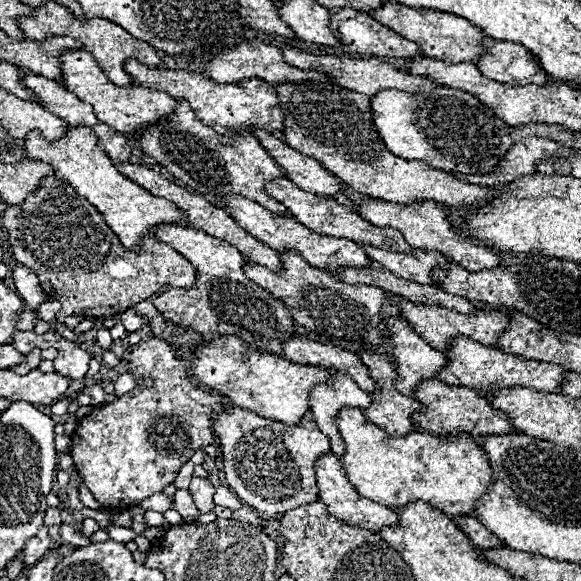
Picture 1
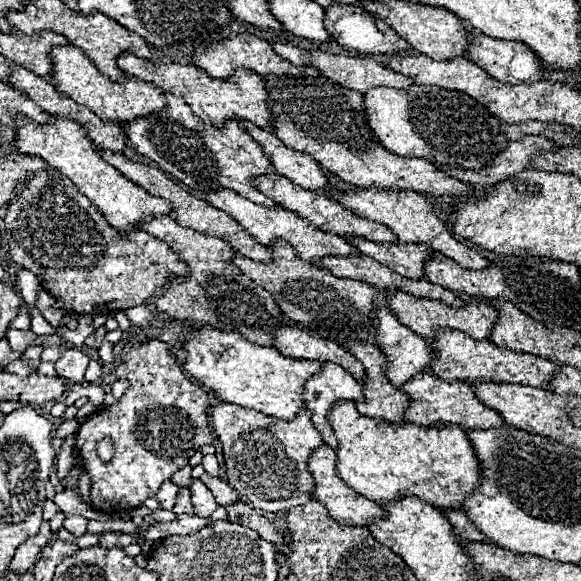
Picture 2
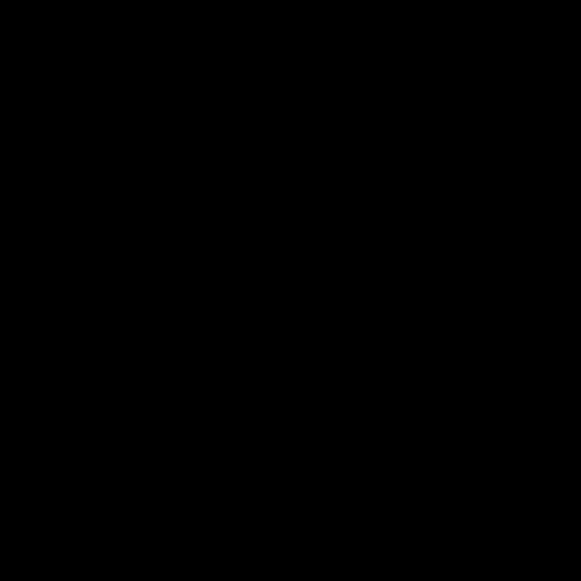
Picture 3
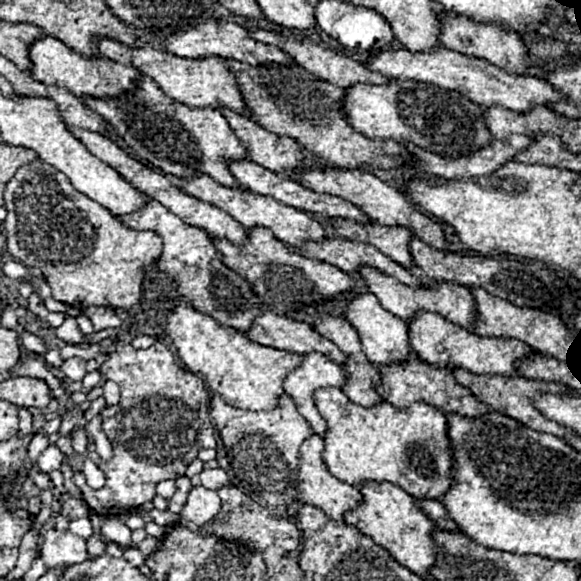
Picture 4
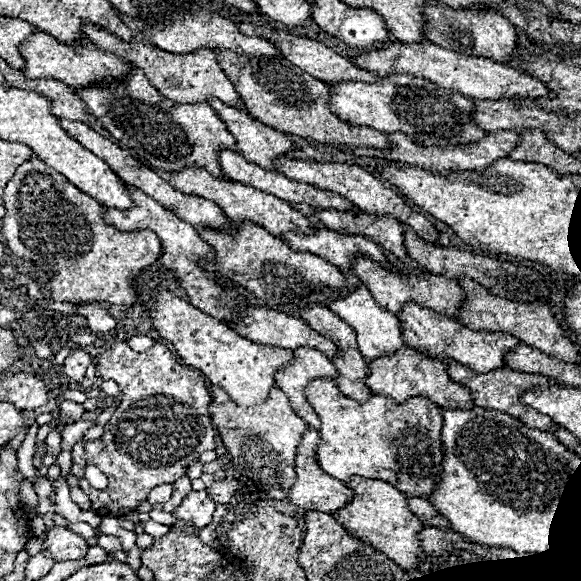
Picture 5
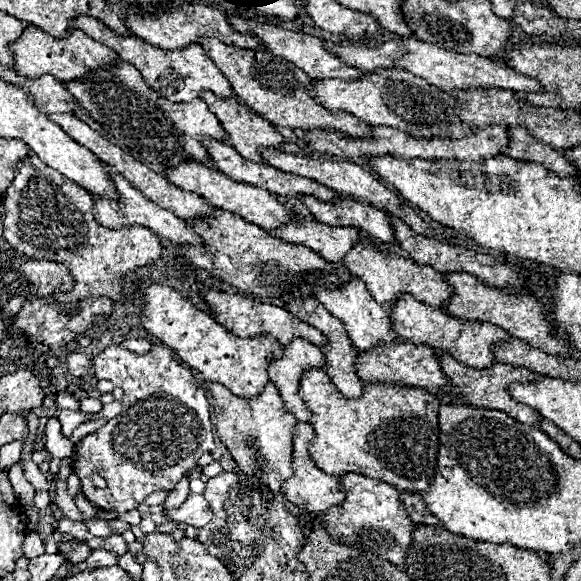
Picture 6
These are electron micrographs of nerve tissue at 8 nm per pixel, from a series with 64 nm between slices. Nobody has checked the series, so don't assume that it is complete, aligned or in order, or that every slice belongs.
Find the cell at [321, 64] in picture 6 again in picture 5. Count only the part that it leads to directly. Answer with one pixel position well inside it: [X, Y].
[311, 56]

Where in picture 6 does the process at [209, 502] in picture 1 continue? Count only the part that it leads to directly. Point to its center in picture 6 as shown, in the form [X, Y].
[196, 512]

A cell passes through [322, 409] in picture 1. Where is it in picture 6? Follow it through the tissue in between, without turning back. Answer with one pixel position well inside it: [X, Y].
[301, 356]

